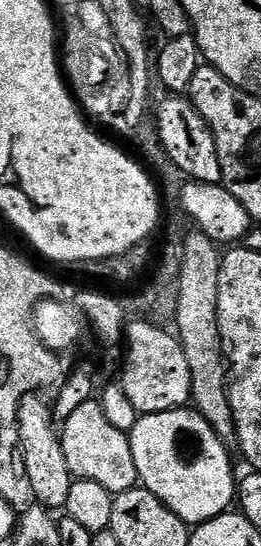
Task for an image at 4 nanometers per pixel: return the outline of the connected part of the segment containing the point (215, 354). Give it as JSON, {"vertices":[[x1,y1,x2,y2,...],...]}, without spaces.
{"vertices":[[202,230,188,231,185,250,187,253,179,274,177,332,189,358,192,401,196,411,202,413,215,432,229,440,237,431,230,399,231,362,225,328,219,318,219,275,223,256,220,245]]}

